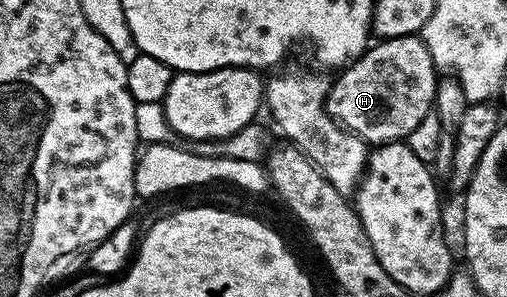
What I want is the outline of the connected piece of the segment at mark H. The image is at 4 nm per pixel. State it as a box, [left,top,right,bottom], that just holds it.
[326,34,439,146]

